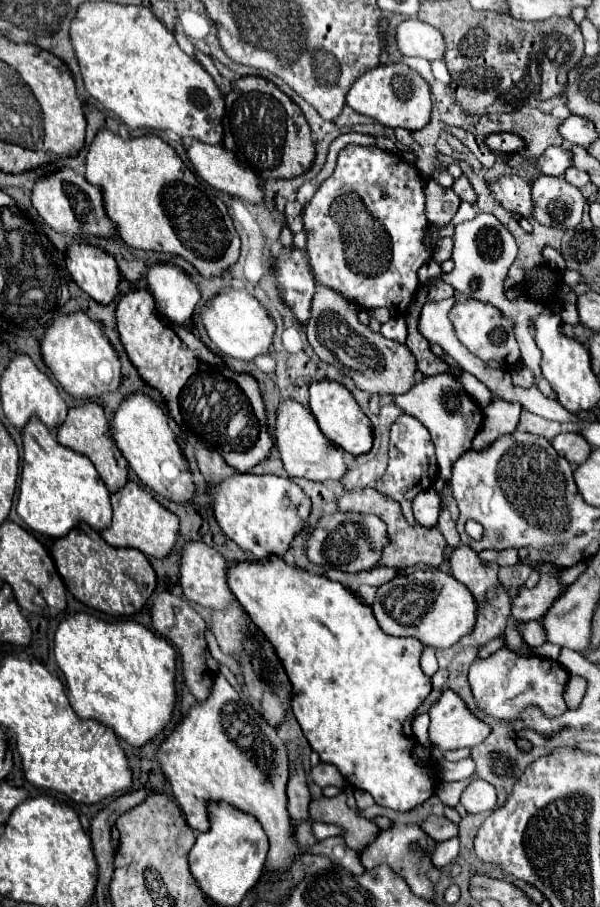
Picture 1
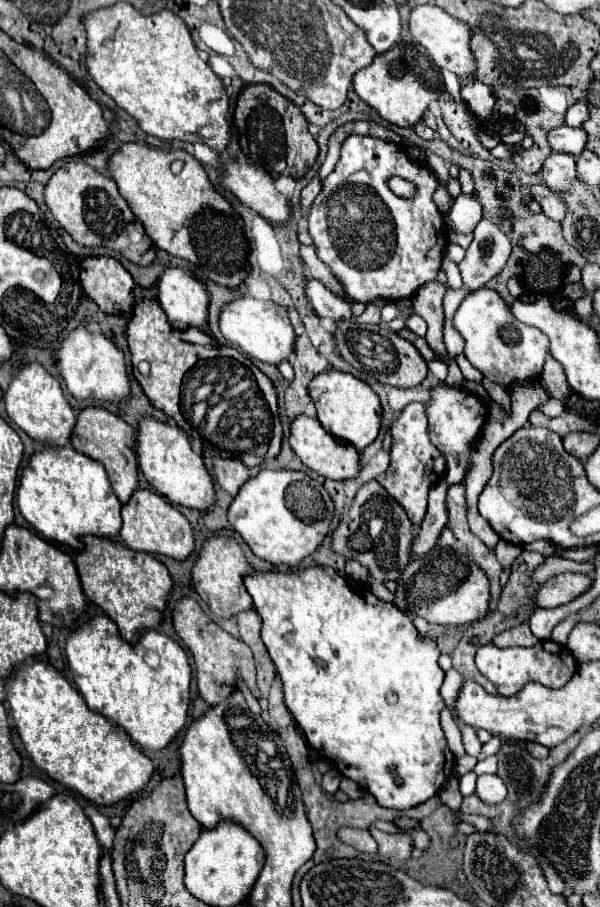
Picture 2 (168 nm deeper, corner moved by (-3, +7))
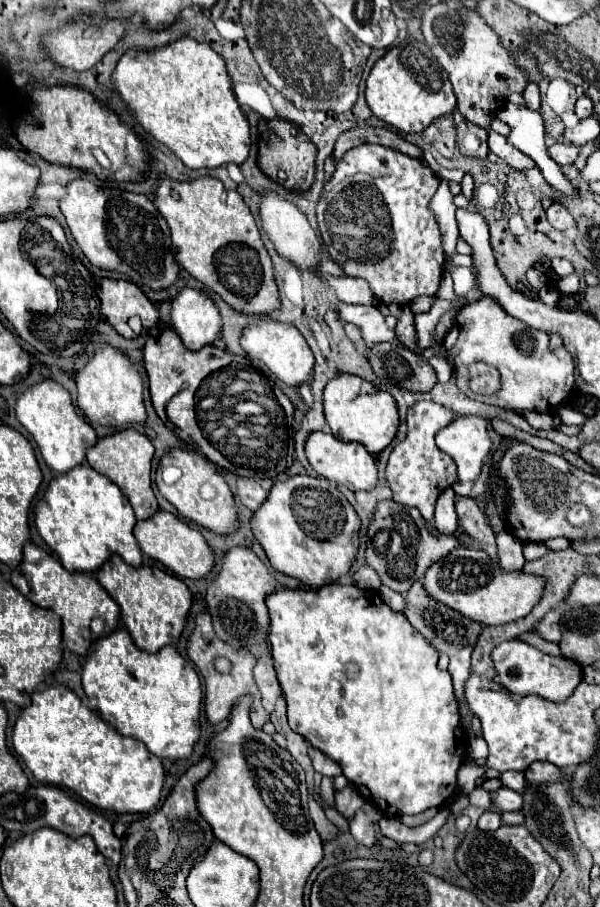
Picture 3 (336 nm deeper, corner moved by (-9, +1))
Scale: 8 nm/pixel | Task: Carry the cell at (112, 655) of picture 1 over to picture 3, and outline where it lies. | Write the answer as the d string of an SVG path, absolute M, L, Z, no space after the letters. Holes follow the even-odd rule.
M113 630L109 636L93 642L89 654L83 658L81 670L83 690L89 698L95 698L97 710L107 724L111 724L123 736L141 740L155 756L179 760L189 758L193 744L199 740L199 710L201 710L201 682L189 660L185 660L173 646L163 646L155 654L147 654L135 648L127 630Z

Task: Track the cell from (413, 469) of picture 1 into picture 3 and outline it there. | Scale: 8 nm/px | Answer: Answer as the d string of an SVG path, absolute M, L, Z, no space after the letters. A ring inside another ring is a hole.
M435 402L413 404L407 412L407 436L393 448L387 462L387 482L393 490L393 500L417 508L427 524L433 520L437 496L445 488L449 488L457 476L455 462L445 452L441 452L433 440L435 432L447 426L453 418L455 414L449 408L443 408L441 404Z

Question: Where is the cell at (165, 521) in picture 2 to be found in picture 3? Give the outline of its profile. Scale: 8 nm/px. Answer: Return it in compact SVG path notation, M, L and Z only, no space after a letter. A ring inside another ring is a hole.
M159 510L159 512L155 512L155 516L151 516L147 520L139 520L135 524L133 534L135 534L143 554L165 564L167 568L171 568L175 574L179 574L183 578L203 578L213 568L213 552L207 546L201 532L171 512Z

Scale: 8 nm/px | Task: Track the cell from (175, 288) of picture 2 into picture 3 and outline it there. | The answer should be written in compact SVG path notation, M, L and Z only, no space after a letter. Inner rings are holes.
M181 288L171 302L171 326L189 350L199 350L219 336L221 314L203 292Z

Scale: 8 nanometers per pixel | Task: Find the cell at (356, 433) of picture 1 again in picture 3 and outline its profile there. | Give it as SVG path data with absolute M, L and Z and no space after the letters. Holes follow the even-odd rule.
M339 374L337 378L333 378L323 392L323 404L331 434L345 442L363 444L367 452L373 456L377 456L383 448L387 448L397 434L399 414L393 396L389 392L377 390L371 382L361 380L359 376Z

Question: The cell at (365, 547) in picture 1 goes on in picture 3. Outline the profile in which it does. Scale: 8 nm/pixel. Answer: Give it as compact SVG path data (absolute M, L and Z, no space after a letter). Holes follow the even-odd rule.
M381 500L375 506L373 512L373 520L367 528L367 548L365 548L365 562L367 566L371 566L379 578L381 584L385 584L387 588L405 594L413 582L421 580L423 574L427 572L427 568L447 556L451 550L455 550L459 546L459 540L455 536L433 536L427 526L423 516L419 514L419 510L409 508L405 504L393 502L393 500Z

